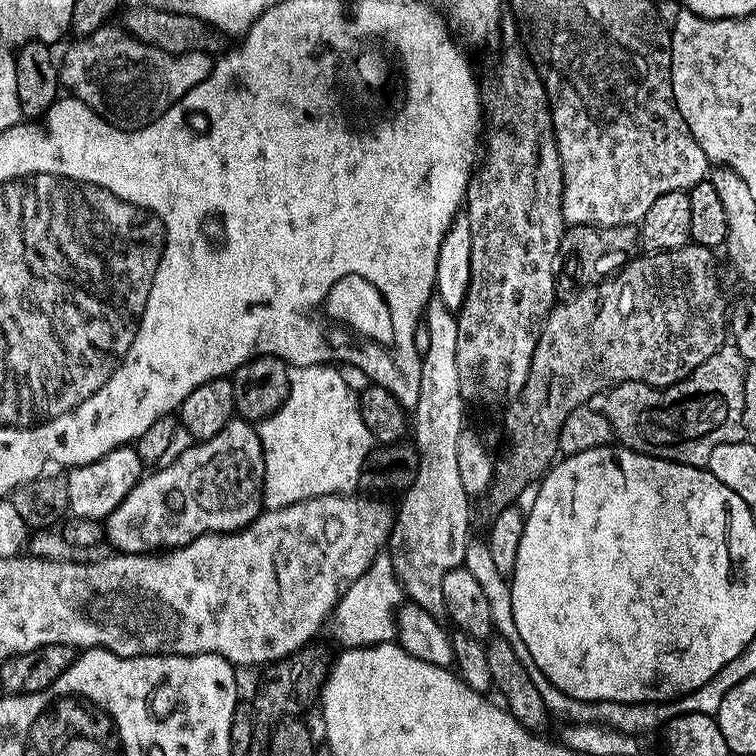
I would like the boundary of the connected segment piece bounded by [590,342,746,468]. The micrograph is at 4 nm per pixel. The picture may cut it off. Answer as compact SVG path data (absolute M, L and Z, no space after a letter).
M731 342L725 343L702 366L668 388L627 380L594 394L590 406L610 422L613 437L643 456L657 456L703 468L714 446L741 442L744 434L744 370L746 361Z

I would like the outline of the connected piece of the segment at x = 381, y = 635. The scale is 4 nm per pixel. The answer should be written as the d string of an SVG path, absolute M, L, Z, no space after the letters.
M387 554L377 555L376 560L352 583L344 595L336 601L330 617L332 636L345 649L368 648L372 644L386 644L397 639L396 614L402 604L402 589L396 571L392 568L392 558Z

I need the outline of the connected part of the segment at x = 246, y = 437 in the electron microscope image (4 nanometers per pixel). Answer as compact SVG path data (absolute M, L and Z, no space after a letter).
M233 418L218 434L214 434L214 438L193 443L180 454L179 458L170 462L170 466L157 467L149 472L152 472L149 476L148 473L141 475L140 480L130 490L130 494L126 494L124 501L106 517L106 540L109 545L112 543L116 547L113 549L117 553L152 554L157 550L180 548L184 544L189 544L194 538L205 536L207 532L237 532L239 528L245 528L251 520L255 520L264 508L264 451L259 431L247 420Z

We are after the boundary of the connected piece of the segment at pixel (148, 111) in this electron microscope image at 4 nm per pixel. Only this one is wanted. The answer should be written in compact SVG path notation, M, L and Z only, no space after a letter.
M102 27L77 39L77 44L69 46L64 61L59 61L58 71L61 85L115 128L146 127L212 73L214 60L209 53L184 52L176 56L112 27Z

